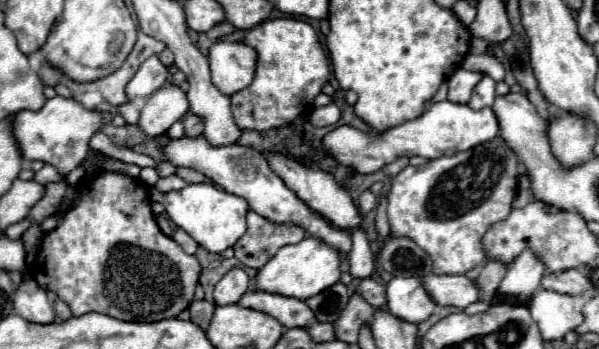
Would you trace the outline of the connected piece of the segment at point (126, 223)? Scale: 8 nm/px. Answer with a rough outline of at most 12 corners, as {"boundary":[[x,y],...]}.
{"boundary":[[82,178],[30,270],[74,316],[176,318],[202,268],[146,184]]}

